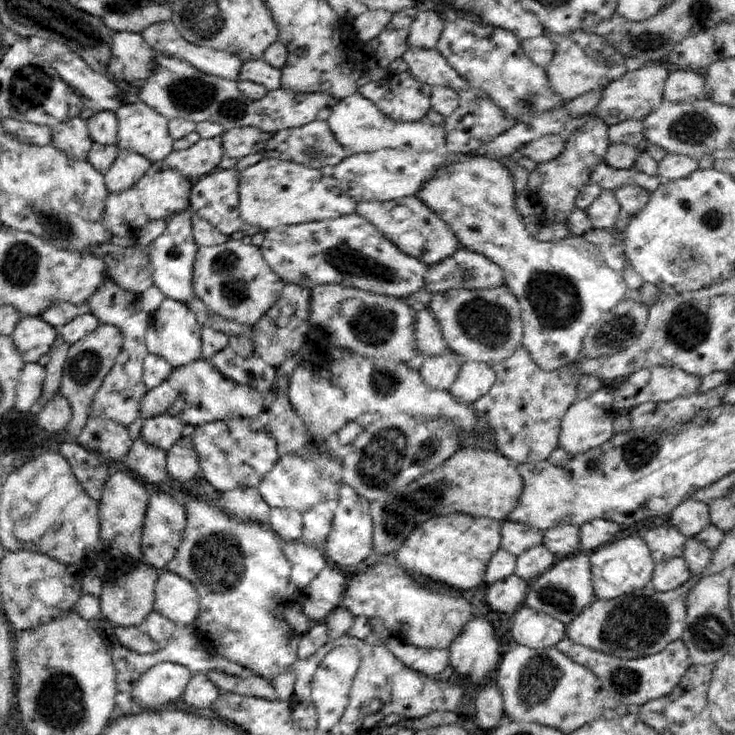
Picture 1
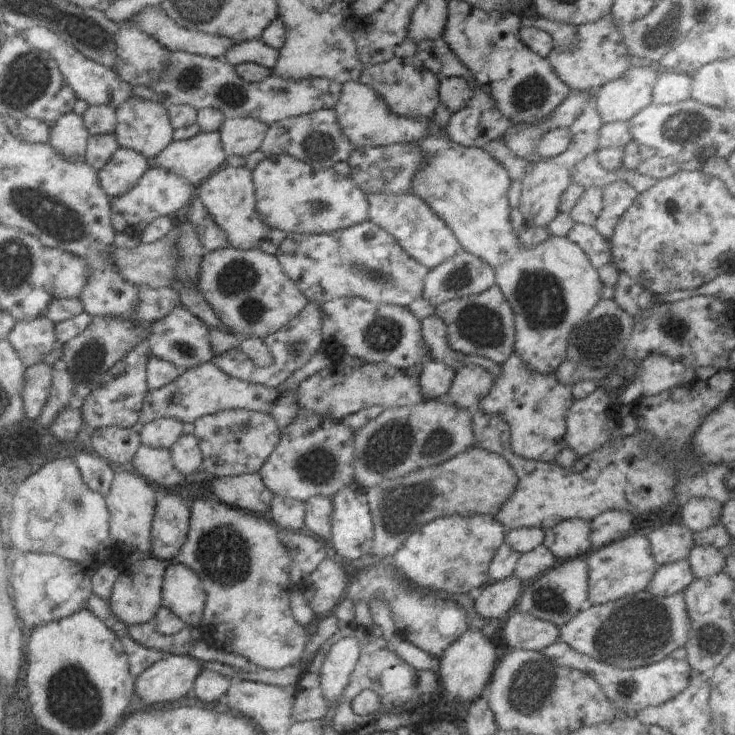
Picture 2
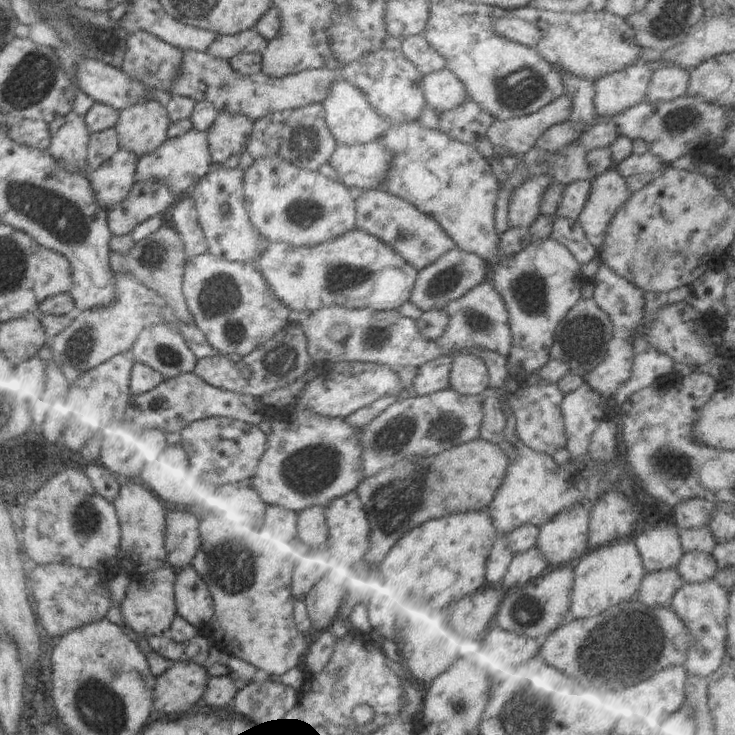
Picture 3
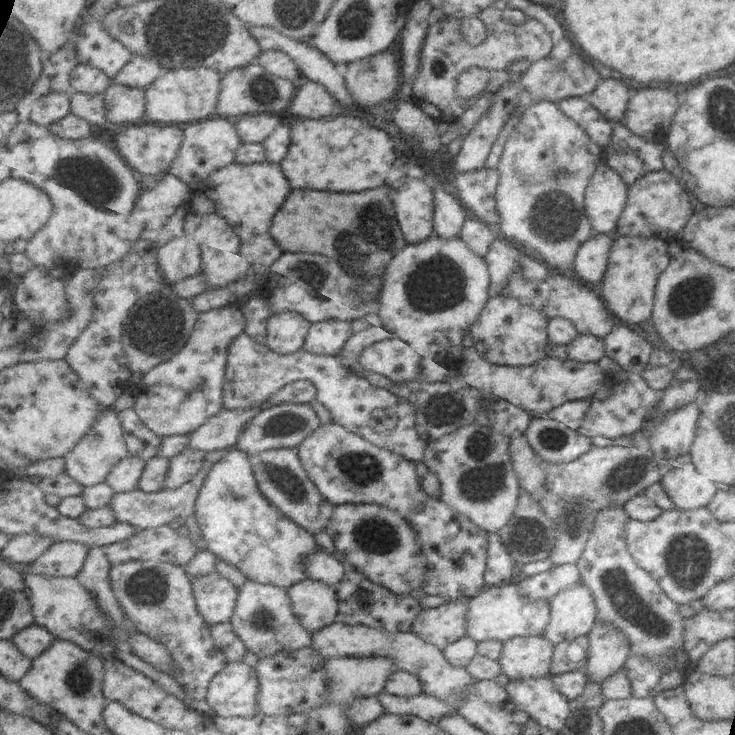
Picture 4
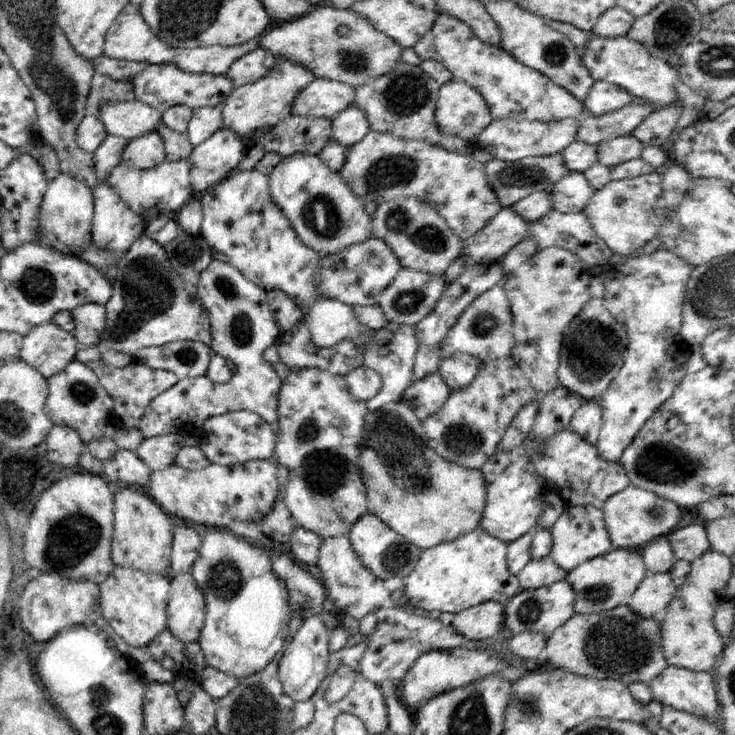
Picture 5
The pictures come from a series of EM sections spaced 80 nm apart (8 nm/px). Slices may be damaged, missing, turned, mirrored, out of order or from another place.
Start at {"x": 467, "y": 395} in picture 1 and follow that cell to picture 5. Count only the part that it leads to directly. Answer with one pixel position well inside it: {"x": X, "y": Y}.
{"x": 460, "y": 371}

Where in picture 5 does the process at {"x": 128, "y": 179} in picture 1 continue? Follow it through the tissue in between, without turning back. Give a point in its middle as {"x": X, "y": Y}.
{"x": 114, "y": 228}

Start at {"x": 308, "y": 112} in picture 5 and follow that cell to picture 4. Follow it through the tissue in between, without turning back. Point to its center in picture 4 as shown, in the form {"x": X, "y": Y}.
{"x": 413, "y": 653}

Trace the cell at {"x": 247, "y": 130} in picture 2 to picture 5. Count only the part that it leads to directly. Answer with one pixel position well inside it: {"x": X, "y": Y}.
{"x": 208, "y": 164}

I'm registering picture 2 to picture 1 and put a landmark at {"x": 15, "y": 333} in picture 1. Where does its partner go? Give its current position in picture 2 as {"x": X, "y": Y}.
{"x": 13, "y": 331}

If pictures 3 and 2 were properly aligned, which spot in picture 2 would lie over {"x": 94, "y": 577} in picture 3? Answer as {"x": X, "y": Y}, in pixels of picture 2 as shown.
{"x": 77, "y": 572}

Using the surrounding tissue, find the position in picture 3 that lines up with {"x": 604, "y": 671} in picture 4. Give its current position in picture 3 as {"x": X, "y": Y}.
{"x": 67, "y": 139}

